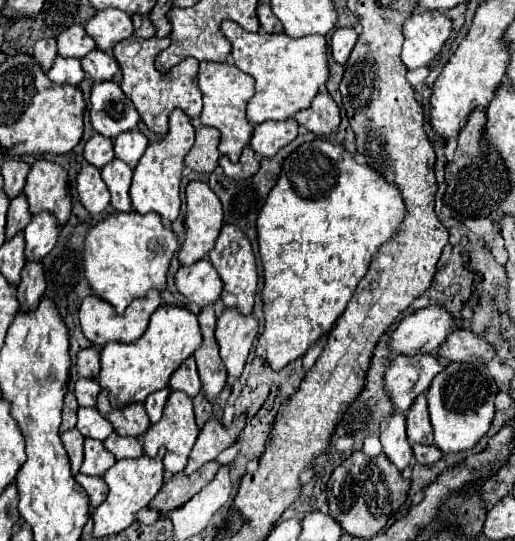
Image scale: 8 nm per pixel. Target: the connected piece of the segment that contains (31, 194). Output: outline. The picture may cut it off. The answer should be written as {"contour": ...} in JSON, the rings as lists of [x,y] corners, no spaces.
{"contour":[[[36,160],[28,172],[22,194],[28,200],[30,214],[52,212],[58,224],[66,224],[72,204],[68,194],[68,176],[66,172],[48,160]]]}

